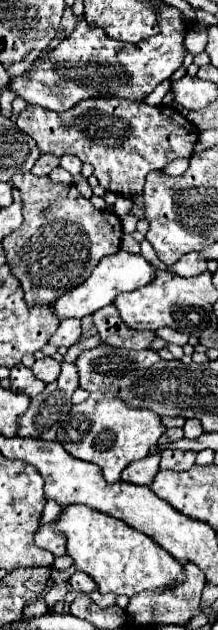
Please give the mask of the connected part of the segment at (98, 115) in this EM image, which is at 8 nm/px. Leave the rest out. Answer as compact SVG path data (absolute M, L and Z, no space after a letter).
M87 99L69 111L51 113L49 109L29 105L17 117L17 127L33 137L41 153L57 157L75 155L83 163L95 167L95 177L105 191L123 197L141 195L145 175L163 169L175 159L189 159L193 155L199 133L177 109L167 105L151 107L147 103L133 103L127 99Z

